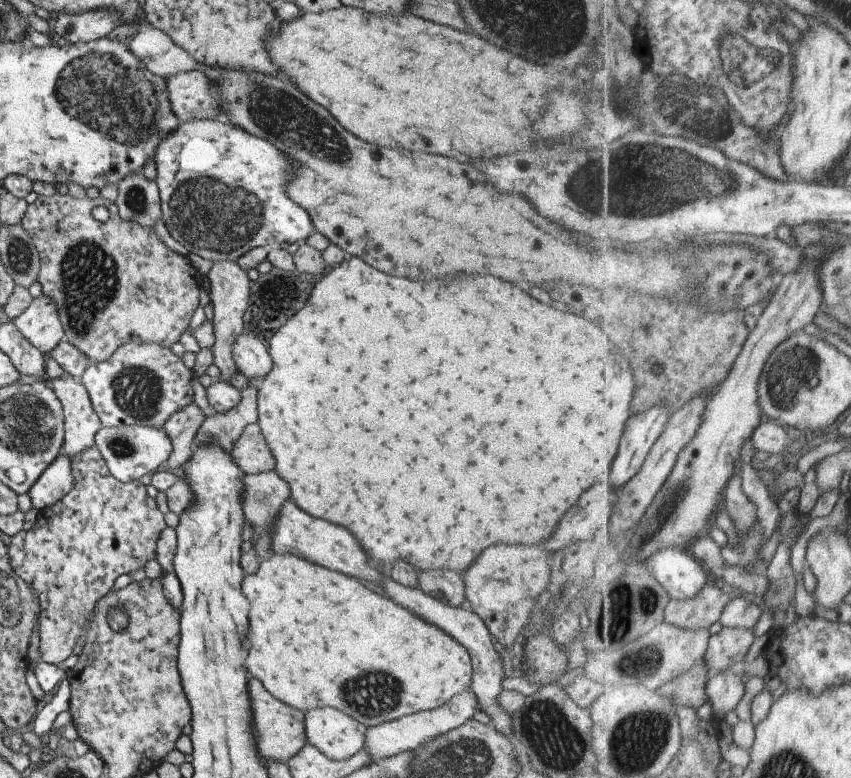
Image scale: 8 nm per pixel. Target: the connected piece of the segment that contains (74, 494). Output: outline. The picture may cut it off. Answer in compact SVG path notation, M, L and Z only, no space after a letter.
M94 447L73 456L70 466L73 488L52 506L38 511L33 528L15 534L6 548L11 571L21 581L31 584L38 598L40 661L57 666L72 654L87 618L94 612L94 605L109 593L115 579L139 570L147 560L155 559L155 541L161 530L166 528L156 500L147 496L145 486L140 481L118 482L109 474L101 454Z

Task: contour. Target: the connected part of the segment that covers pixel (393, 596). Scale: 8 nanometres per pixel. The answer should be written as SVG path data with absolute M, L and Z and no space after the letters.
M383 574L381 582L377 585L381 586L382 589L385 588L385 598L395 602L397 606L409 610L413 616L421 618L421 620L427 622L427 624L439 628L442 632L451 636L457 644L461 644L461 646L467 650L472 666L471 683L468 688L475 694L475 699L482 708L482 712L490 717L493 730L497 730L501 736L508 734L513 735L512 714L503 712L503 710L499 708L499 704L497 704L497 696L499 696L503 690L502 681L504 670L502 661L493 648L489 632L487 632L487 628L485 628L480 618L473 615L473 612L470 612L466 607L449 607L445 603L441 604L441 602L434 600L431 596L423 594L417 586L405 587L399 585L395 583L389 575L385 576L385 574Z

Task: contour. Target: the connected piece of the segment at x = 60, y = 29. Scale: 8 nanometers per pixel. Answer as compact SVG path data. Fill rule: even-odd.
M109 8L85 10L79 14L58 14L52 21L54 37L64 44L87 43L106 37L121 24L119 12Z

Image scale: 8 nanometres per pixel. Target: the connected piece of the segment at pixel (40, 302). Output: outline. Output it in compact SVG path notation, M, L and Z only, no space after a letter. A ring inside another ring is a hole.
M45 294L32 298L29 306L12 321L12 324L41 354L50 353L60 341L65 340L57 308L53 300Z

